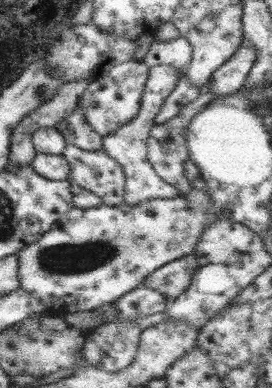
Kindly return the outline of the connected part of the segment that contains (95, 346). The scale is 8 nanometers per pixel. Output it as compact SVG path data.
M123 319L101 324L86 335L85 362L109 372L127 368L137 355L142 331L134 321Z

